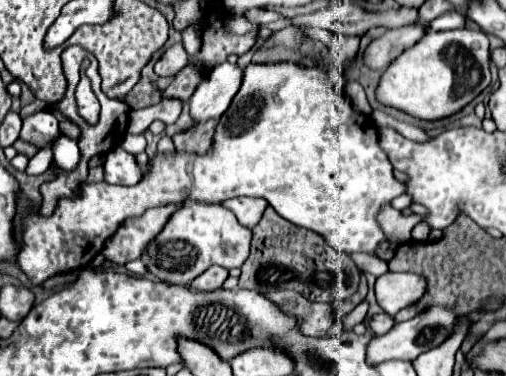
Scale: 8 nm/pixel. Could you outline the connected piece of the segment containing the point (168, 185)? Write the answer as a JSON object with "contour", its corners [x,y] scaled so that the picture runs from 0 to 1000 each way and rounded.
{"contour":[[[561,165],[561,170],[490,170],[482,181],[482,213],[478,213],[478,229],[474,229],[474,245],[462,255],[455,287],[443,298],[443,309],[431,319],[427,330],[427,356],[419,367],[419,394],[407,404],[407,410],[387,410],[387,404],[336,404],[336,410],[320,410],[320,404],[308,404],[308,415],[296,426],[296,441],[292,452],[281,463],[281,479],[265,495],[217,495],[209,484],[190,484],[190,489],[162,489],[158,495],[158,516],[146,521],[146,527],[119,527],[115,543],[111,543],[111,559],[99,569],[99,574],[83,574],[79,569],[79,553],[75,548],[59,548],[55,553],[55,569],[43,580],[43,654],[40,654],[40,670],[32,681],[32,707],[55,734],[55,745],[71,761],[87,755],[95,739],[111,734],[111,729],[130,729],[130,723],[146,723],[154,713],[166,713],[174,707],[186,681],[206,660],[209,638],[253,585],[253,580],[273,580],[281,574],[292,553],[308,553],[308,548],[328,548],[328,543],[348,543],[348,553],[360,553],[368,537],[399,537],[399,543],[439,543],[443,532],[451,527],[474,527],[474,521],[510,521],[510,527],[522,527],[530,532],[530,543],[569,590],[585,596],[585,601],[597,601],[597,606],[609,606],[617,617],[628,617],[632,628],[640,628],[648,638],[648,649],[664,665],[676,665],[676,670],[723,670],[723,676],[735,676],[739,660],[747,654],[747,644],[759,638],[759,622],[755,612],[747,606],[743,596],[743,569],[751,559],[755,543],[771,537],[775,527],[798,516],[802,495],[791,489],[779,463],[775,463],[775,436],[763,426],[759,404],[751,399],[747,388],[747,362],[743,362],[743,335],[735,330],[731,314],[715,309],[715,303],[704,303],[692,282],[692,271],[684,266],[684,255],[676,250],[676,239],[686,223],[688,207],[682,199],[682,189],[668,184],[640,184],[625,181],[597,181],[589,170],[573,170],[573,165]]]}

